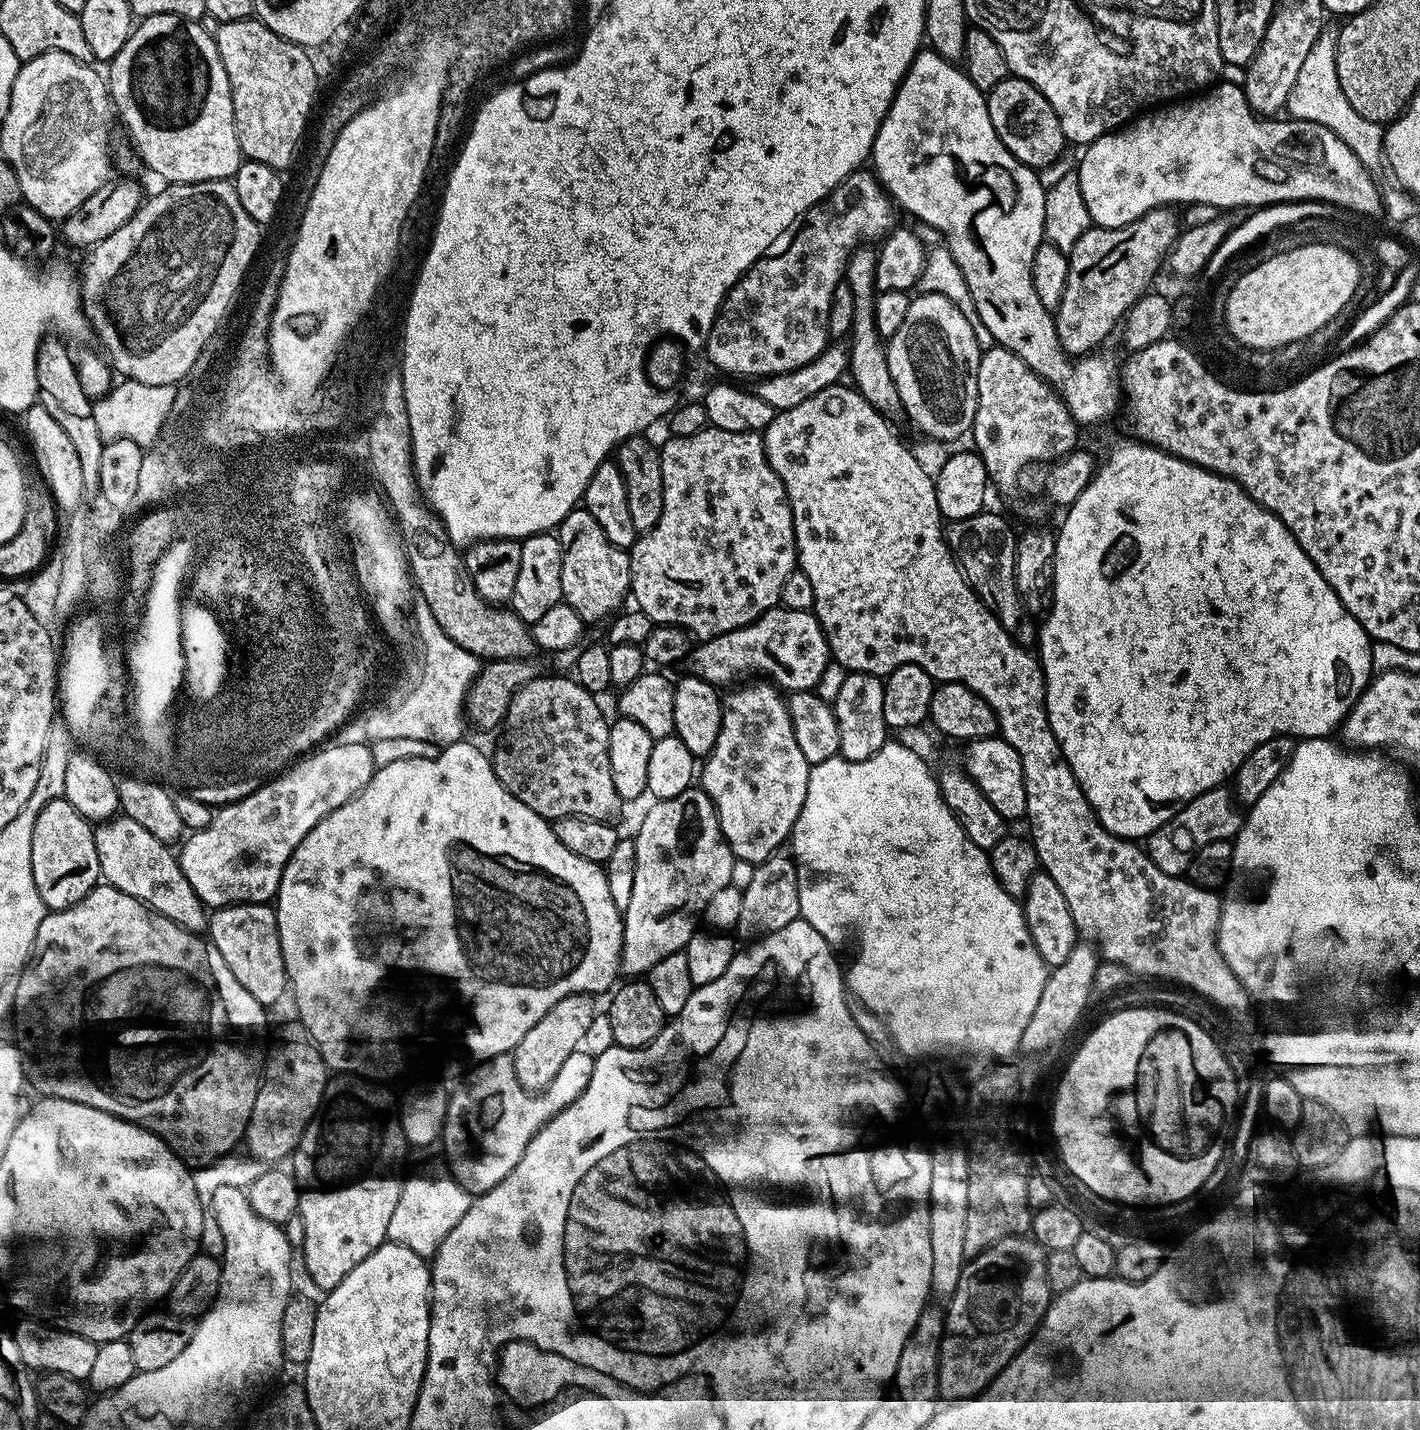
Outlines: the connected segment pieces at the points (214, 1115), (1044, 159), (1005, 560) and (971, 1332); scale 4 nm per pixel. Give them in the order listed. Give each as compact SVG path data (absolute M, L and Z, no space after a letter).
M101 882L96 887L89 890L86 898L82 898L74 906L63 908L57 912L49 911L42 918L42 926L38 926L38 934L36 941L32 947L32 959L24 968L24 973L20 975L18 982L18 990L16 991L16 1003L14 1005L14 1024L18 1029L18 1044L22 1049L23 1055L26 1057L24 1065L24 1075L27 1083L32 1084L40 1091L41 1097L53 1096L54 1098L62 1098L70 1102L78 1102L86 1106L94 1106L103 1112L109 1112L111 1116L116 1116L120 1120L129 1120L131 1124L140 1124L144 1128L155 1132L177 1156L183 1158L185 1161L191 1162L196 1166L203 1166L210 1164L217 1160L220 1156L229 1155L233 1151L232 1148L237 1143L238 1145L243 1141L244 1131L248 1129L248 1119L250 1118L250 1110L254 1110L254 1098L260 1089L260 1077L262 1075L261 1065L256 1064L256 1056L252 1053L252 1047L256 1044L256 1039L260 1036L260 1031L264 1028L264 1012L266 1012L265 1005L258 1002L258 998L254 998L254 994L249 994L242 987L242 982L238 982L238 978L234 978L234 974L230 974L230 966L226 966L226 962L222 962L222 954L218 954L218 950L212 943L210 943L203 935L195 932L188 932L182 926L178 926L170 918L166 918L162 914L152 911L148 905L143 904L140 900L135 900L130 894L126 894L122 890L118 890L114 885L107 882Z
M1009 75L994 90L986 93L990 122L994 122L994 130L998 138L1022 162L1033 170L1048 168L1064 152L1066 141L1062 134L1062 126L1058 122L1058 114L1046 102L1046 98L1030 82L1020 76Z
M985 510L970 518L951 521L946 528L946 543L956 558L968 585L976 591L976 597L1009 629L1020 624L1022 605L1014 578L1017 533L1012 532L1008 520L996 512Z
M1027 1235L1007 1236L991 1244L984 1252L975 1253L965 1263L958 1278L956 1292L947 1301L944 1317L944 1338L940 1342L938 1382L936 1387L945 1401L965 1400L977 1396L991 1384L992 1379L1026 1347L1032 1339L1044 1310L1054 1293L1046 1282L1046 1250Z

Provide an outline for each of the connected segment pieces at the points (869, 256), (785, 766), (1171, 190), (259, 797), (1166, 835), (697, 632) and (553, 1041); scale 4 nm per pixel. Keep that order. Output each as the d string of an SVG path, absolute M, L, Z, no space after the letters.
M860 246L848 259L846 283L854 290L854 322L850 333L848 350L848 372L851 383L857 392L862 393L867 400L885 414L891 414L900 408L900 399L894 378L890 378L890 366L885 341L876 333L874 326L874 302L878 295L876 291L876 254L872 246Z
M763 683L748 684L745 688L733 687L733 692L723 697L722 726L718 730L718 738L698 772L699 787L716 807L724 841L730 846L733 857L745 860L749 866L777 855L779 848L776 847L791 837L794 822L798 822L798 814L802 814L802 802L806 802L810 767L810 761L802 755L802 749L794 739L787 699L781 689L771 683Z
M1239 83L1219 84L1183 102L1157 107L1135 122L1098 137L1083 149L1084 157L1078 167L1080 189L1095 227L1126 226L1150 210L1176 204L1209 204L1218 210L1259 210L1269 204L1319 200L1321 204L1343 208L1348 214L1357 212L1360 216L1376 216L1380 212L1381 215L1380 185L1373 180L1366 166L1358 162L1354 150L1338 138L1338 134L1309 120L1265 118L1248 105Z
M330 743L293 763L277 780L257 787L241 800L223 805L213 815L210 826L195 829L179 845L182 874L186 874L190 886L194 886L194 894L209 909L224 908L227 904L269 903L282 882L286 862L298 850L298 842L322 818L368 785L378 767L371 747L367 743Z
M1224 786L1211 788L1198 794L1198 798L1194 798L1188 804L1181 804L1161 828L1150 833L1146 837L1146 851L1154 866L1162 870L1162 874L1184 876L1192 856L1199 848L1206 846L1206 842L1232 840L1240 833L1241 823L1242 812L1231 791Z
M711 426L703 428L698 434L689 436L672 436L664 445L659 445L659 454L662 468L662 514L654 527L643 534L637 535L636 543L630 549L632 562L631 599L636 599L635 607L652 619L653 625L676 624L684 628L697 641L703 642L714 638L718 634L726 634L735 628L746 626L752 620L771 608L780 604L782 582L797 567L796 539L794 538L794 522L788 495L784 484L778 478L776 471L770 466L764 449L764 438L759 432L731 432Z
M575 992L562 1002L554 1002L538 1022L530 1030L526 1030L526 1038L518 1042L518 1046L511 1053L514 1062L514 1074L518 1082L528 1092L543 1092L554 1078L558 1078L558 1070L566 1066L566 1058L574 1054L584 1043L586 1032L598 1013L597 997L586 992Z

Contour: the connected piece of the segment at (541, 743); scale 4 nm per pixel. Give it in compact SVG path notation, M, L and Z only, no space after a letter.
M537 675L535 680L526 682L526 686L522 686L514 694L508 707L508 713L504 715L502 731L499 733L499 735L501 734L500 741L497 742L496 749L491 749L490 752L494 774L498 778L498 782L502 782L502 786L506 786L506 790L510 790L510 794L514 794L514 798L518 798L518 802L526 802L526 806L530 806L530 810L534 810L534 814L538 814L543 820L555 822L567 816L581 816L582 818L594 818L598 822L619 821L622 801L618 790L614 790L614 774L610 774L609 721L607 719L604 721L604 712L596 705L597 697L593 693L583 688L571 675L556 675L560 676Z

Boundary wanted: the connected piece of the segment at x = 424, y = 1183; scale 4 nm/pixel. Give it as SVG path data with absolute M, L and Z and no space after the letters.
M451 1171L432 1172L429 1176L412 1176L404 1180L402 1190L398 1194L398 1203L394 1205L394 1215L390 1217L388 1240L393 1244L401 1244L414 1254L431 1258L436 1255L438 1246L462 1222L466 1210L470 1210L474 1196L467 1192L452 1177Z

